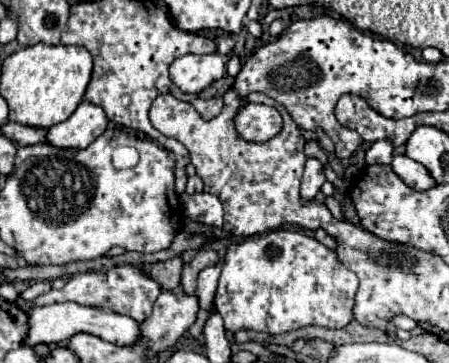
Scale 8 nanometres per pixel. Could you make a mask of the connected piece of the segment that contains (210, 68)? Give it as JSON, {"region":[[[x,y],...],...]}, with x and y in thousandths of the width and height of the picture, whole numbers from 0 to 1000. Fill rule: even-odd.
{"region":[[[412,149],[394,160],[381,187],[385,231],[416,259],[443,259],[501,204],[501,165],[492,149]]]}

